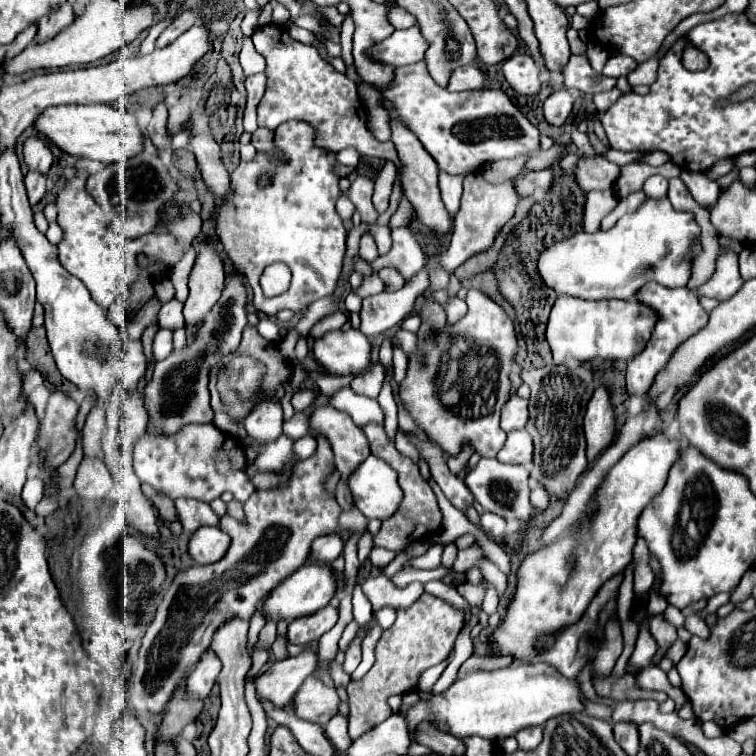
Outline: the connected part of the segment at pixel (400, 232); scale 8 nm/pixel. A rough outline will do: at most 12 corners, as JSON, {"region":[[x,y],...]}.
{"region":[[408,227],[392,229],[392,251],[371,263],[374,271],[398,267],[410,279],[426,255]]}

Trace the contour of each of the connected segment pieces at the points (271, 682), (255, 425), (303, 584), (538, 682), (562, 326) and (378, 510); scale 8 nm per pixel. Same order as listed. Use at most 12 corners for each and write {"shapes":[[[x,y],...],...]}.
{"shapes":[[[316,653],[276,661],[254,679],[256,699],[282,709],[316,667]],[[262,397],[244,419],[256,443],[282,435],[282,405]],[[304,565],[270,593],[264,621],[292,621],[336,593],[328,565]],[[552,665],[474,671],[402,707],[458,739],[504,741],[582,709]],[[556,297],[554,361],[632,359],[656,315],[636,299]],[[374,455],[346,485],[358,511],[388,519],[402,499],[394,469]]]}

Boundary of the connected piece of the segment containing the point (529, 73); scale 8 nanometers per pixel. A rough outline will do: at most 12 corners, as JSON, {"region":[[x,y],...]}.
{"region":[[516,53],[502,65],[518,95],[540,91],[540,69],[534,59]]}

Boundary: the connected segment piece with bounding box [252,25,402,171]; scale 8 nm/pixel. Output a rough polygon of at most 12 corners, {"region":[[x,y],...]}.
{"region":[[286,27],[252,35],[266,57],[258,125],[302,119],[328,151],[402,163],[366,127],[356,83]]}

